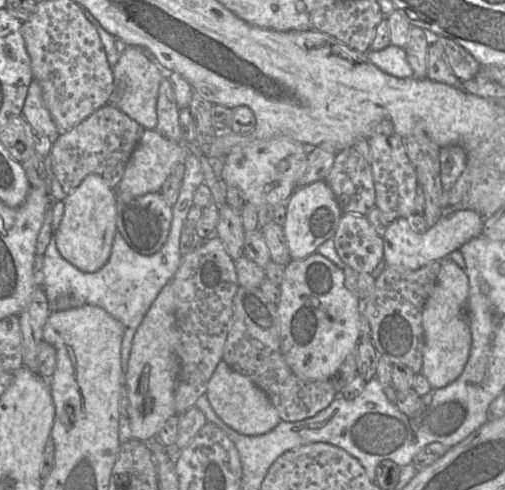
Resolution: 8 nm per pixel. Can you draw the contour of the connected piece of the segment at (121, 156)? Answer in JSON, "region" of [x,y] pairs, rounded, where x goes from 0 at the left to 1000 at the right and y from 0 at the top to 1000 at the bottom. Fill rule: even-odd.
{"region":[[[210,212],[131,271],[107,282],[95,322],[99,355],[115,365],[131,398],[139,398],[180,355],[202,359],[228,388],[285,267],[277,253],[232,216]]]}

